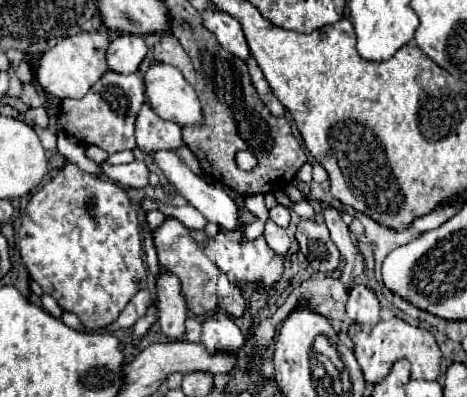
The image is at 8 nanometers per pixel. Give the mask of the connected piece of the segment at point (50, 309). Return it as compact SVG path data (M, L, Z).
M44 294L42 296L42 308L48 312L48 314L52 314L54 318L62 318L62 308L56 304L56 300L52 298L52 296L48 296L48 294Z

